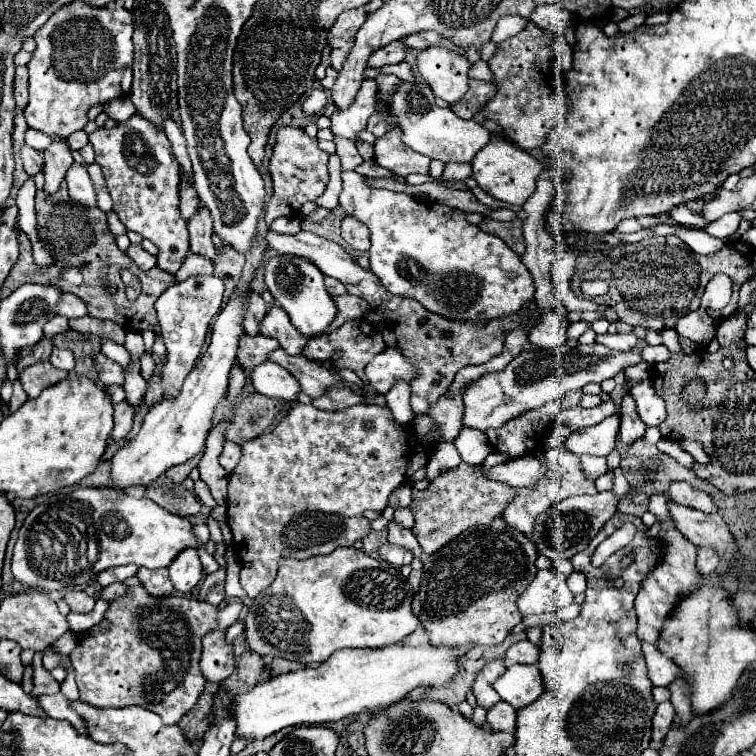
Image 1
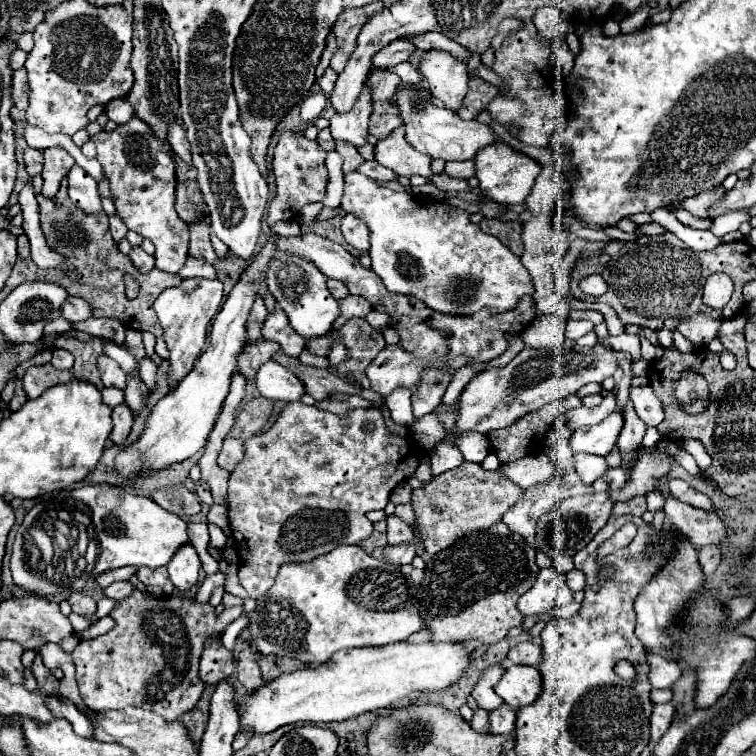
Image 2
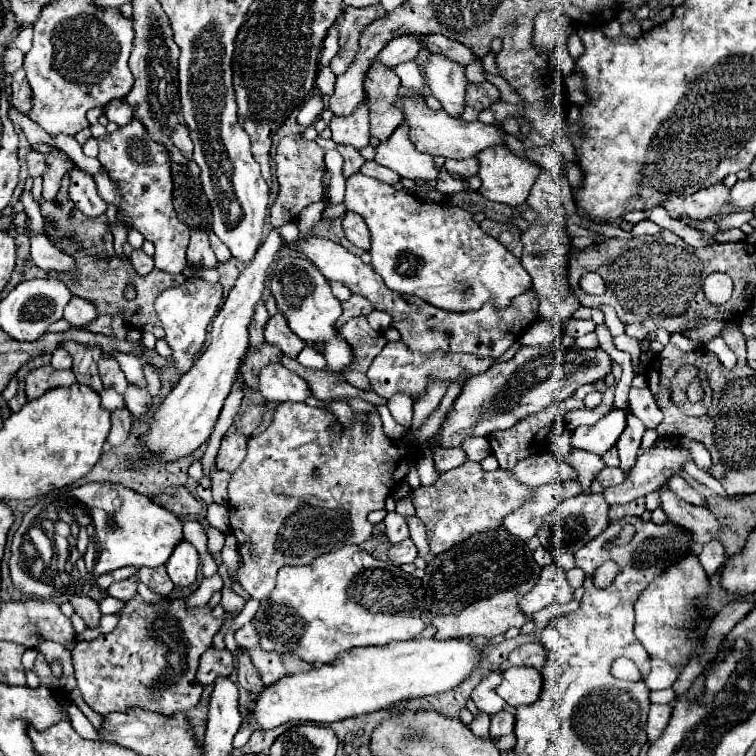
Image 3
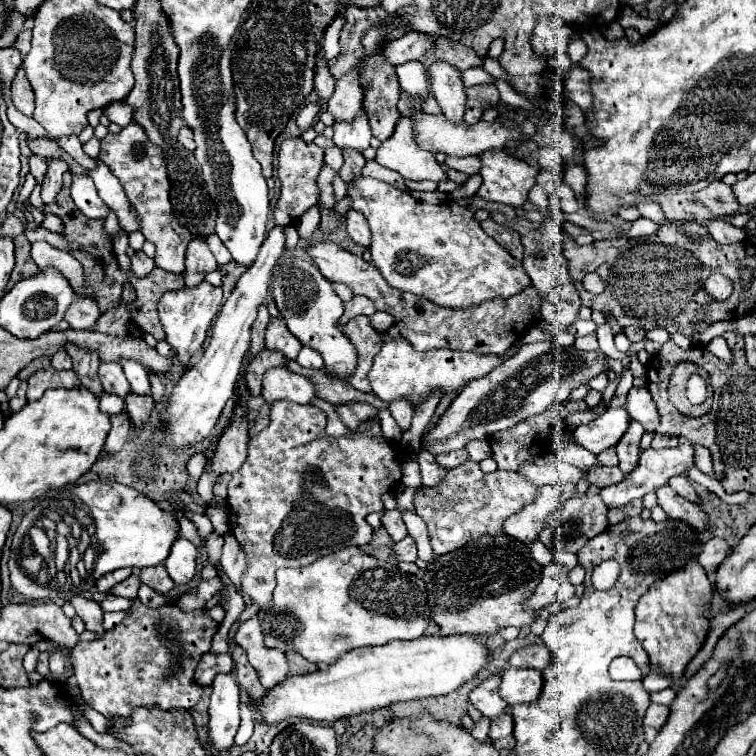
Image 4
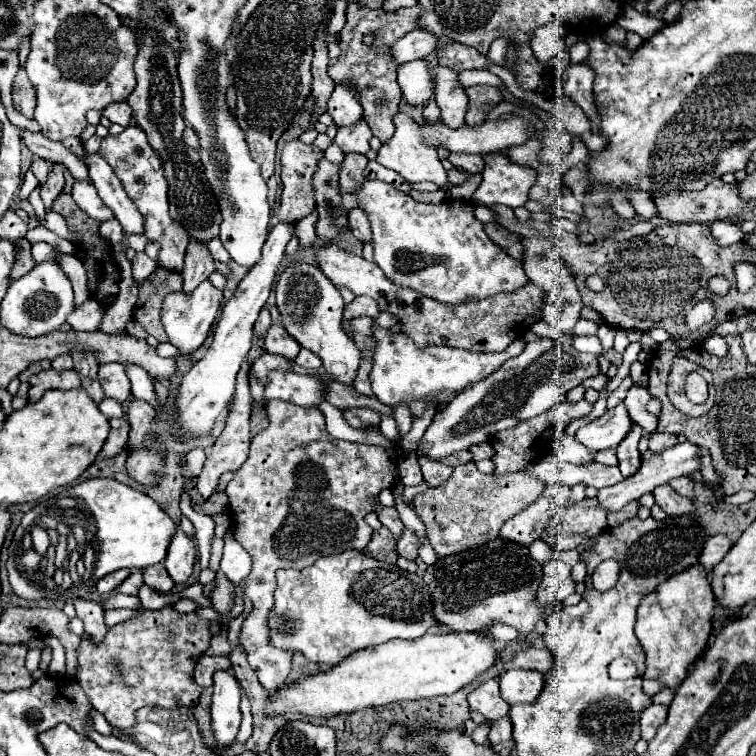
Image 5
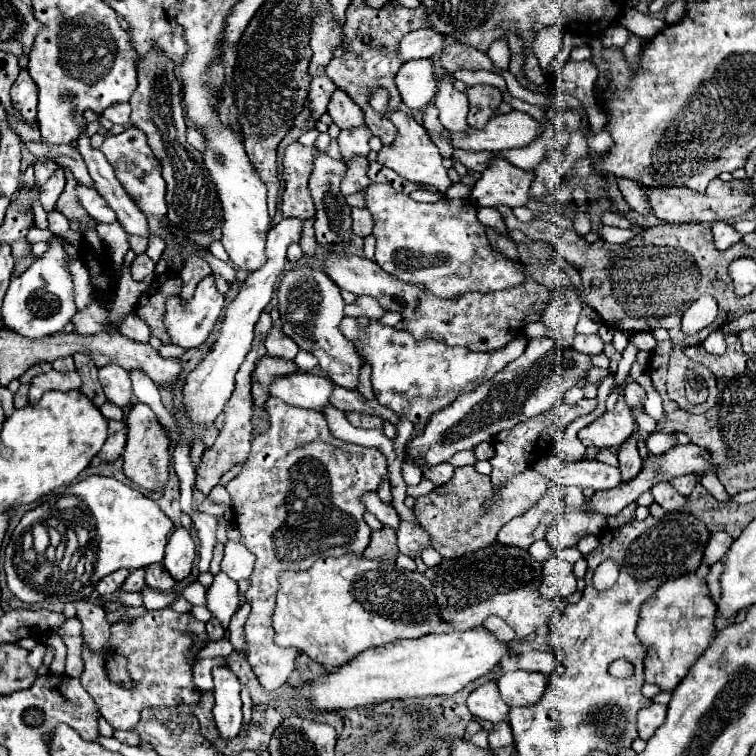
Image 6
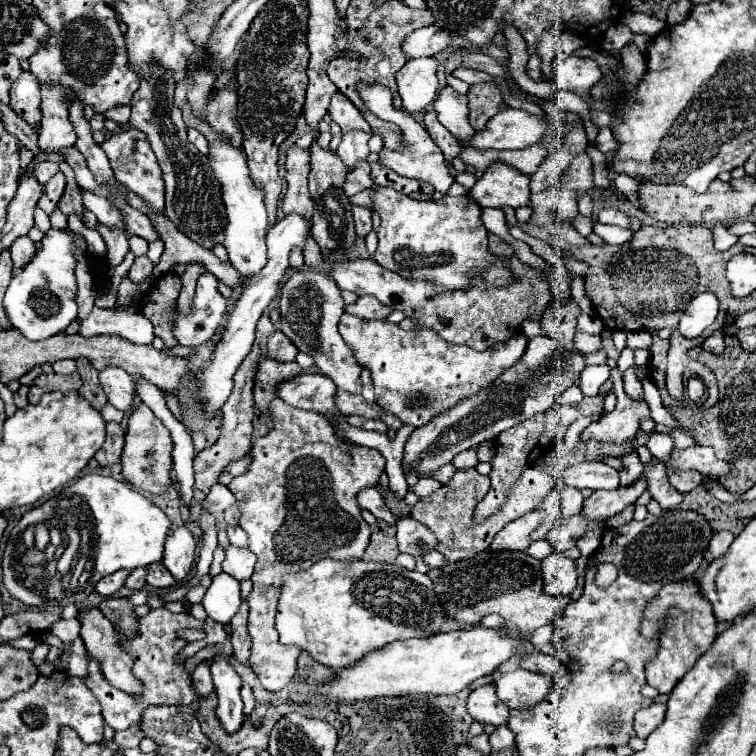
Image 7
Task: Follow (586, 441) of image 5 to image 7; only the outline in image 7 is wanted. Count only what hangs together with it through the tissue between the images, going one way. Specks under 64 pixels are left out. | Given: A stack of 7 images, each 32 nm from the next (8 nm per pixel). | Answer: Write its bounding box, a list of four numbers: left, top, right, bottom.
[582,394,650,442]

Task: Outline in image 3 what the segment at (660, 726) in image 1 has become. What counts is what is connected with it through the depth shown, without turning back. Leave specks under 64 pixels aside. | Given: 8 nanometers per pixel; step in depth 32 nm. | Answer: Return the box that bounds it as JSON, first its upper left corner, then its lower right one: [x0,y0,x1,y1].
[646,704,672,744]

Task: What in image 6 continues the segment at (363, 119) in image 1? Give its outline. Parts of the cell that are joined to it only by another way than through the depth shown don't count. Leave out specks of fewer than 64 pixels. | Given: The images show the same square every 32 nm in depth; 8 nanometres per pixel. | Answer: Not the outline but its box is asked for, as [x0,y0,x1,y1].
[338,130,372,162]

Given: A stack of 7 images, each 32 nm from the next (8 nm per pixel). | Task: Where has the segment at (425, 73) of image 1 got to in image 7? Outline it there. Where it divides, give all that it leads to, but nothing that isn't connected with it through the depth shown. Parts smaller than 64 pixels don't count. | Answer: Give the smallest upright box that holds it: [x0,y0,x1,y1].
[434,86,474,142]

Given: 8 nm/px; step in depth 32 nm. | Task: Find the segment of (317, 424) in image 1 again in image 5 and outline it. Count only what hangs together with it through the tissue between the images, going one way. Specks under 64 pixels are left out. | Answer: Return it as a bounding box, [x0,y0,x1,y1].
[226,400,394,692]

